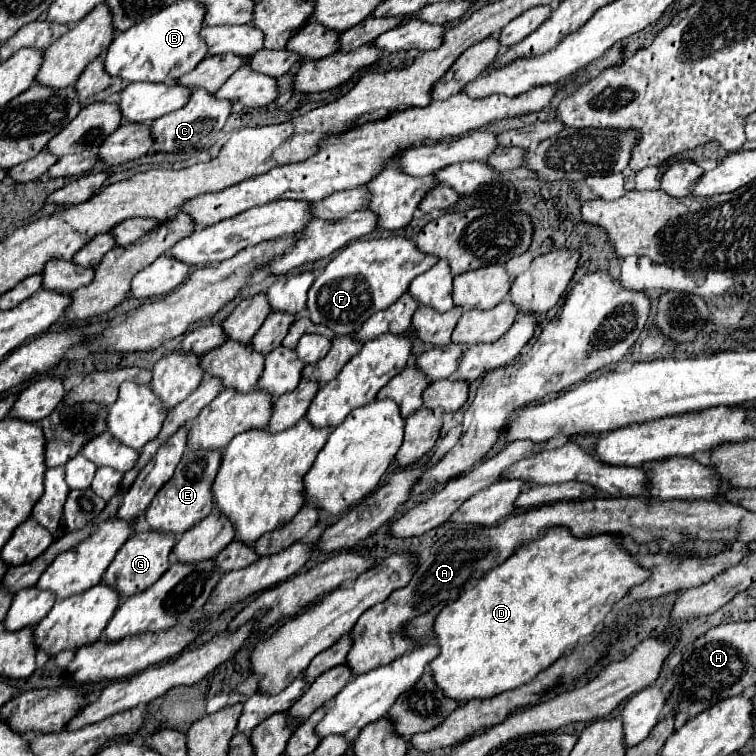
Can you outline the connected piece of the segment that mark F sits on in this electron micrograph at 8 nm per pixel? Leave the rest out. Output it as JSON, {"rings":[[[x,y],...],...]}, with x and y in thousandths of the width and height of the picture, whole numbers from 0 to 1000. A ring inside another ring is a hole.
{"rings":[[[533,311],[467,319],[433,348],[427,361],[409,382],[409,422],[435,433],[443,443],[467,440],[478,435],[478,430],[496,411],[512,409],[517,401],[522,401],[541,382],[541,374],[575,348],[578,340],[557,335],[552,324]]]}

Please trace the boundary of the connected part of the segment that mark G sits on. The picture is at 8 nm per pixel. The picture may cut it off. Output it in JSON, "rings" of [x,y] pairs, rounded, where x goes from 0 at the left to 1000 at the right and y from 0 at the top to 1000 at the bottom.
{"rings":[[[202,700],[189,702],[189,705],[176,705],[152,734],[149,745],[144,747],[136,763],[136,771],[152,776],[163,787],[176,787],[194,779],[224,753],[226,747],[224,734],[229,729],[229,721],[231,721],[231,710],[224,710],[224,705],[208,705]]]}

